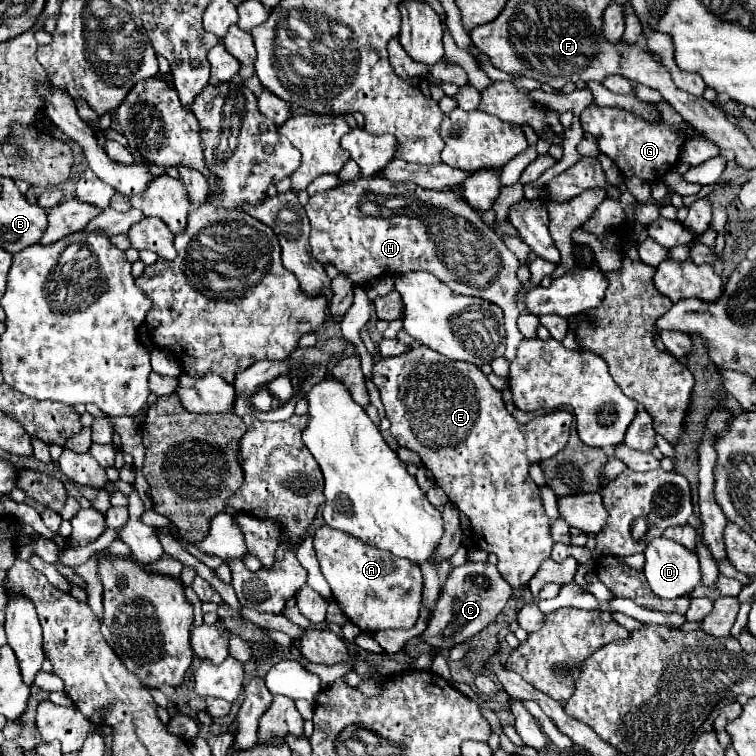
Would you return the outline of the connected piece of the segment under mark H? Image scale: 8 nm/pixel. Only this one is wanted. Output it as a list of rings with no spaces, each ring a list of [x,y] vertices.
[[[357,178],[337,188],[311,196],[309,202],[305,204],[305,214],[311,222],[313,256],[325,266],[329,264],[337,266],[337,270],[349,276],[353,284],[365,286],[367,282],[371,282],[373,278],[381,278],[383,274],[391,276],[413,270],[425,270],[435,274],[457,294],[477,296],[497,304],[505,314],[505,358],[509,362],[513,360],[515,348],[523,340],[523,334],[517,327],[517,316],[519,316],[517,298],[519,292],[523,290],[523,284],[517,280],[517,270],[521,262],[463,198],[457,198],[457,194],[453,192],[427,190],[411,182],[395,184],[385,178]]]

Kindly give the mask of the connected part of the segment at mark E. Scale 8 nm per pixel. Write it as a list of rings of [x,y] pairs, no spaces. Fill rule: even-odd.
[[[425,346],[411,348],[407,354],[395,358],[381,358],[373,366],[373,382],[381,392],[393,438],[399,446],[421,456],[425,468],[435,476],[435,484],[447,494],[449,502],[469,518],[477,546],[497,554],[497,570],[501,576],[513,588],[525,586],[535,576],[541,562],[549,558],[553,546],[549,518],[543,510],[539,488],[529,476],[529,466],[553,458],[565,448],[573,416],[567,410],[555,410],[523,426],[507,412],[501,392],[489,384],[487,376],[477,366],[441,358],[441,354]]]

